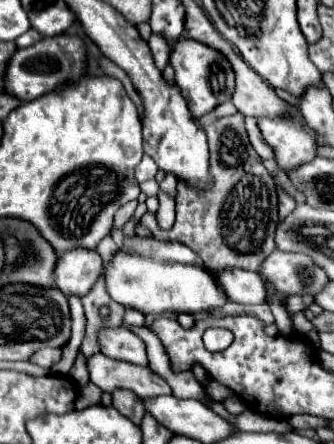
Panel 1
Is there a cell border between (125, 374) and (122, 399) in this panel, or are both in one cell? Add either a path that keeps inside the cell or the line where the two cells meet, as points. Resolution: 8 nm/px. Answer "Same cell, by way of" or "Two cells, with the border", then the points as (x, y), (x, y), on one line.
Two cells, with the border (112, 393), (116, 389), (126, 388), (130, 391), (135, 392), (137, 396), (140, 396), (142, 399), (144, 399)

